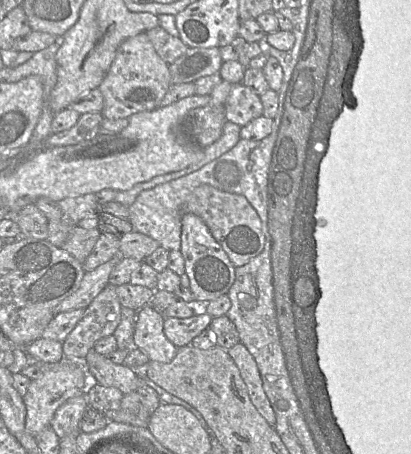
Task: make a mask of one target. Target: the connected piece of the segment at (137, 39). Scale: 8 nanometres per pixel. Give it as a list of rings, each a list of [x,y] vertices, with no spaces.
[[[145,32],[126,39],[118,48],[109,71],[99,85],[104,97],[102,114],[107,119],[129,118],[132,114],[161,106],[172,85],[169,64],[156,52]]]

